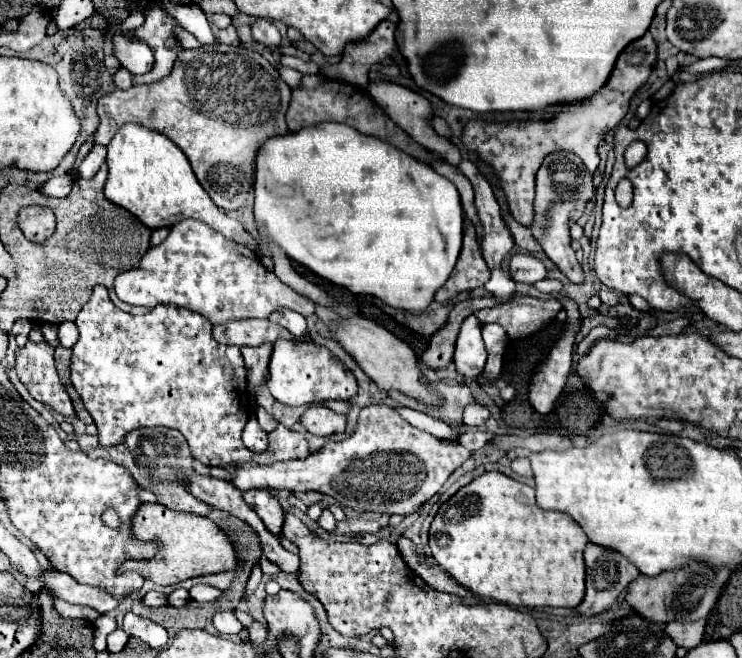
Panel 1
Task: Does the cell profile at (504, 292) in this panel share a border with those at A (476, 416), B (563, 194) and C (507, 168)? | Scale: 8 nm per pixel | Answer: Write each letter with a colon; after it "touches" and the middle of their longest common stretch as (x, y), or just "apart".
A: apart
B: apart
C: apart

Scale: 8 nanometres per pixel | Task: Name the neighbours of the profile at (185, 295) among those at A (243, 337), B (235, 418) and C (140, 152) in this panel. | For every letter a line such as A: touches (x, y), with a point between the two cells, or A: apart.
A: touches (240, 318)
B: touches (185, 309)
C: touches (215, 230)

